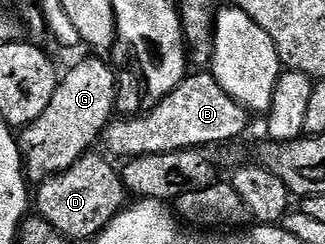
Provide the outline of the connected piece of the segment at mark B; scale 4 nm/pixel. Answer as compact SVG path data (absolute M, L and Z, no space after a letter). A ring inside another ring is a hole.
M191 74L154 108L137 116L112 119L105 129L106 151L112 157L130 158L223 144L226 140L237 139L246 130L247 119L247 109L241 107L214 76Z

